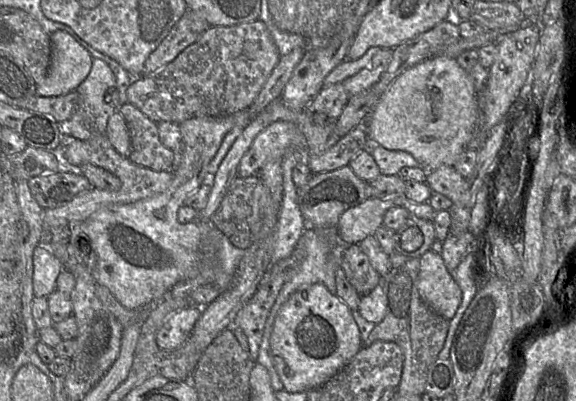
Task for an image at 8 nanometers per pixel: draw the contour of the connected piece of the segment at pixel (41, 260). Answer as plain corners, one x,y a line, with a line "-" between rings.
39,242
33,252
34,296
48,297
56,289
56,280
61,270
59,259

